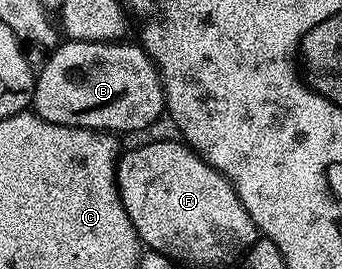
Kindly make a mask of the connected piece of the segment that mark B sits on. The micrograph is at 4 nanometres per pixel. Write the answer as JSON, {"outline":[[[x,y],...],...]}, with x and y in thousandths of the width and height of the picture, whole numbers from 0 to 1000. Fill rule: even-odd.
{"outline":[[[202,149],[167,160],[164,175],[137,197],[140,227],[129,242],[114,242],[102,271],[105,316],[94,338],[91,413],[114,442],[167,461],[170,468],[205,468],[208,476],[289,476],[307,491],[354,498],[351,491],[409,491],[418,476],[433,476],[471,428],[482,428],[480,398],[480,312],[468,301],[468,264],[456,253],[456,234],[427,201],[427,186],[412,178],[406,160],[386,156],[251,156],[249,149]]]}

